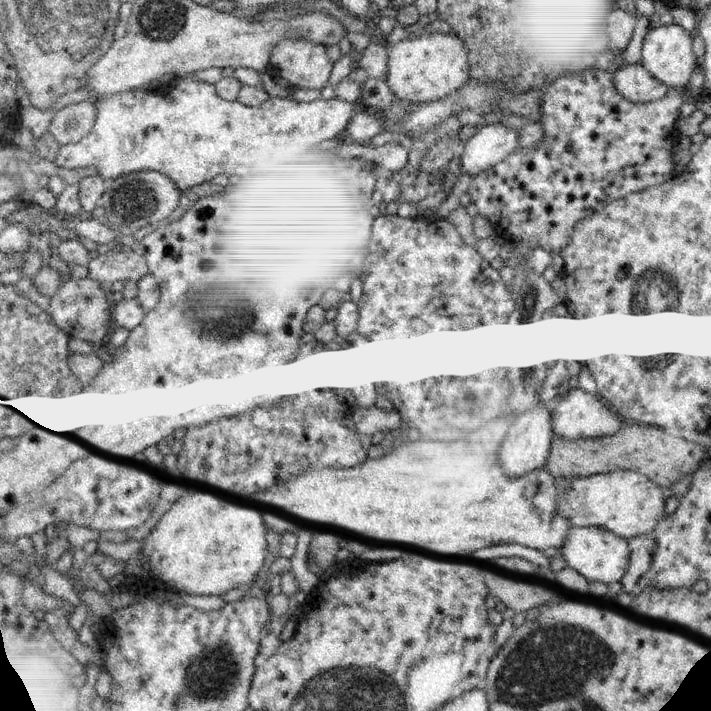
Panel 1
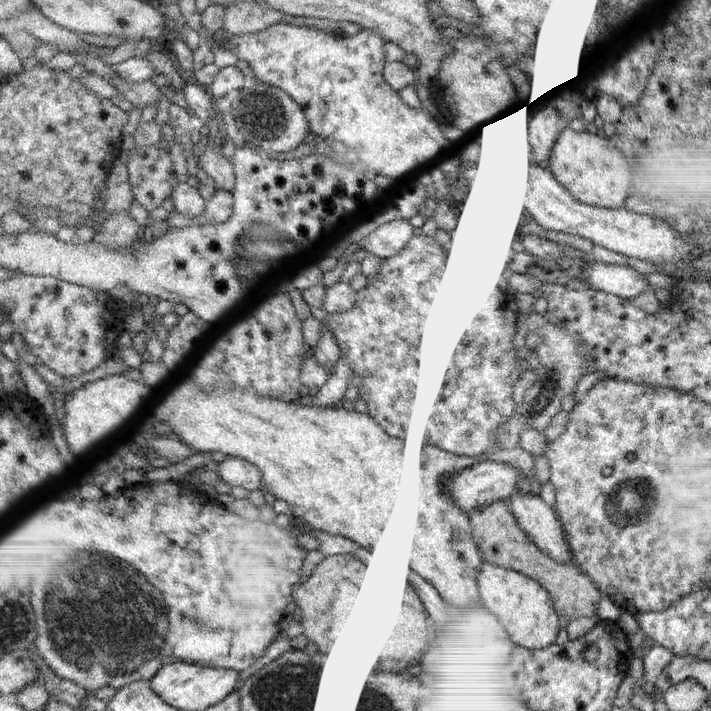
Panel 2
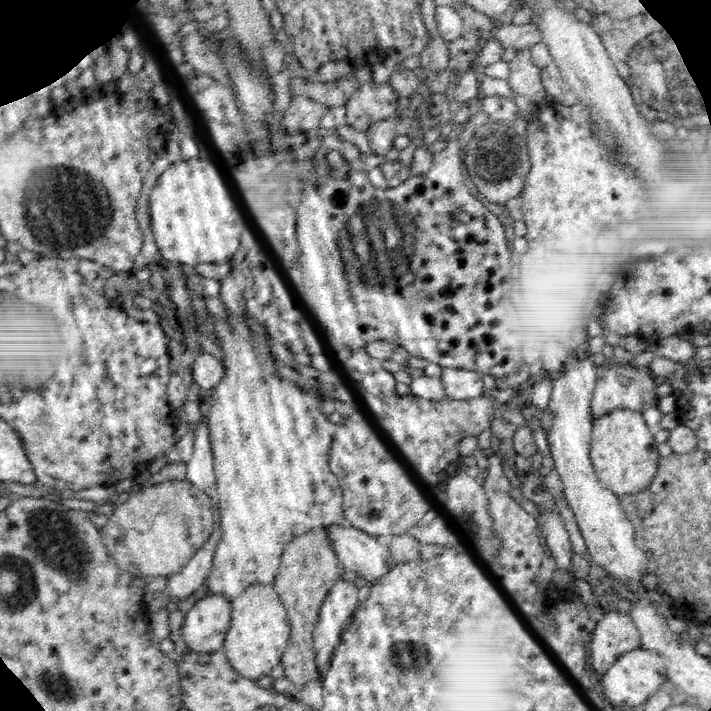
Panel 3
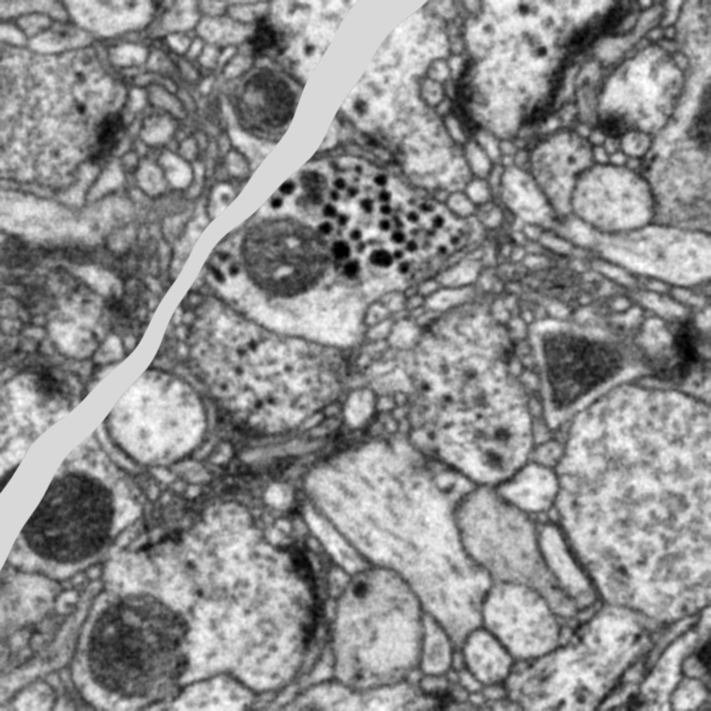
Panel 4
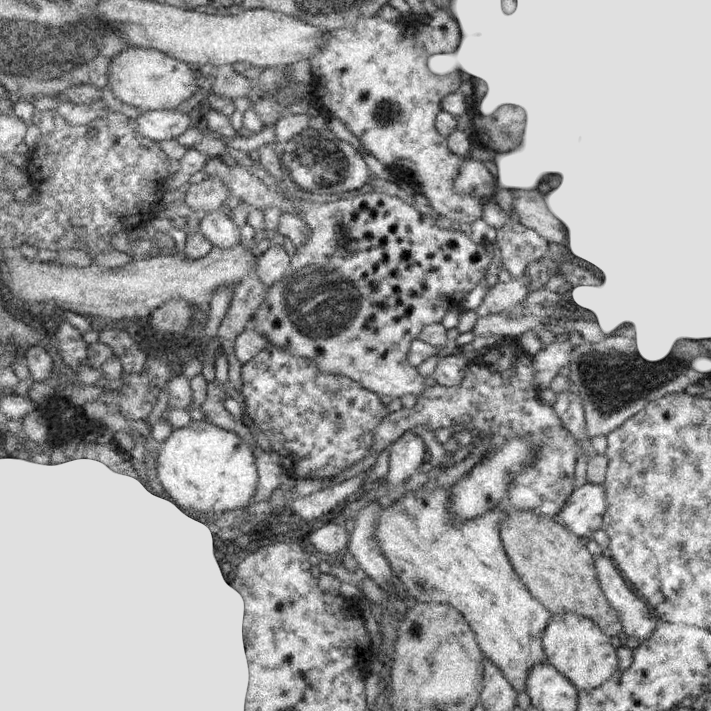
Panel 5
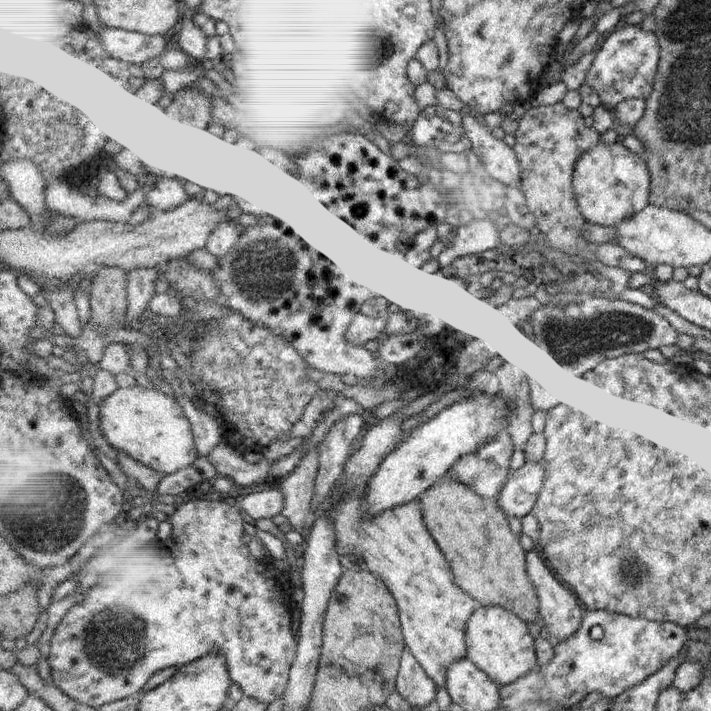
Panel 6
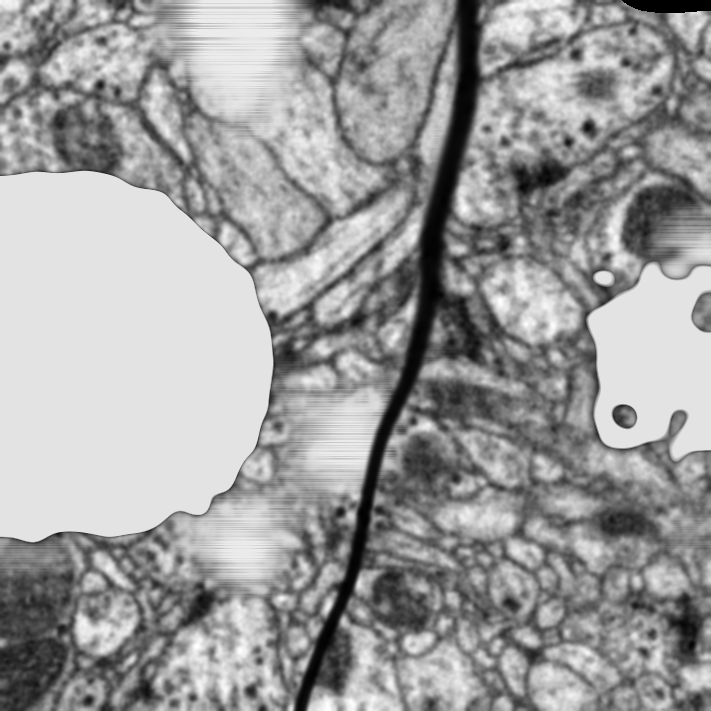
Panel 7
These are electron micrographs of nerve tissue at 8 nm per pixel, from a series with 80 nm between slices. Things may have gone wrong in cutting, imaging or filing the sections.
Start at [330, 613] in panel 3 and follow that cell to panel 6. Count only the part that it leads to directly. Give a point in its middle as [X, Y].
[562, 613]

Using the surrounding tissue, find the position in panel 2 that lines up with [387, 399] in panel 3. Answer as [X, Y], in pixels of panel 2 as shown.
[367, 303]

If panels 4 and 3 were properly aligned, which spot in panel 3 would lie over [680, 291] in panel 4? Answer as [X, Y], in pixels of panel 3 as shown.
[590, 571]

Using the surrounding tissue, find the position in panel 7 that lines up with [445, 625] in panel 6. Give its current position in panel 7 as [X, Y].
[283, 109]

